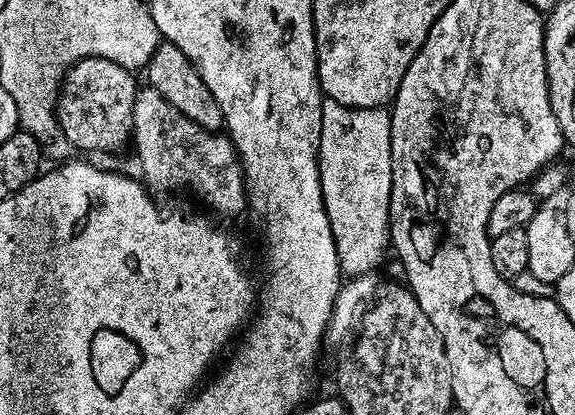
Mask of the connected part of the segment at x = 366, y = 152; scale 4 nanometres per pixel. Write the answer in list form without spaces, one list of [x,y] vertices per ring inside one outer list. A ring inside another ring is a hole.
[[[392,131],[389,133],[324,133],[318,140],[320,191],[324,195],[324,211],[332,227],[336,255],[347,278],[374,273],[390,245],[390,196],[392,195]]]

